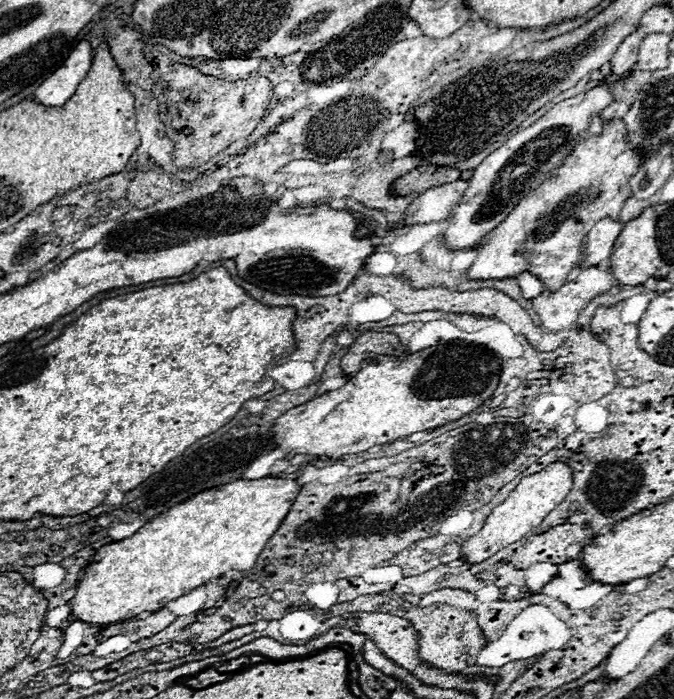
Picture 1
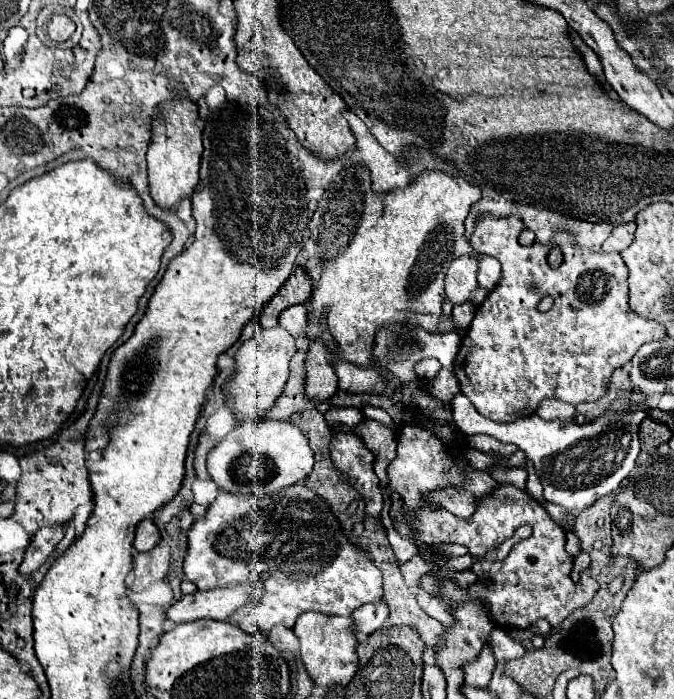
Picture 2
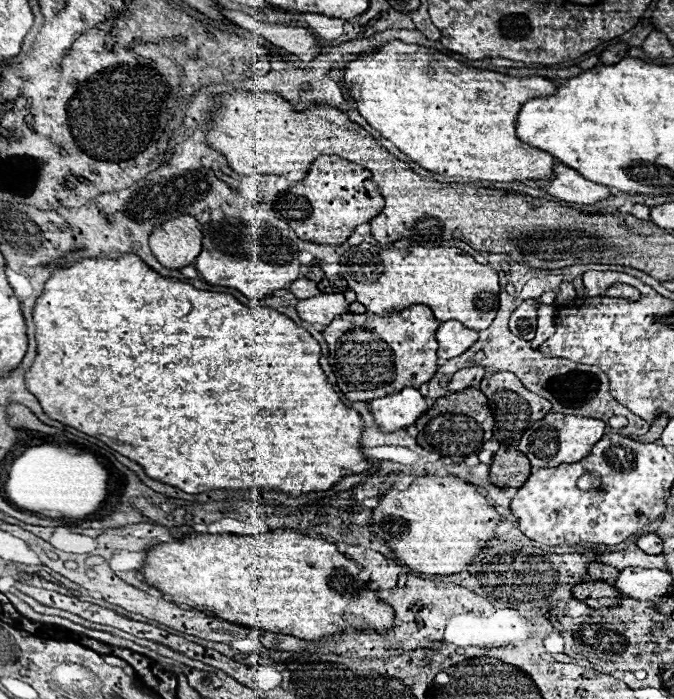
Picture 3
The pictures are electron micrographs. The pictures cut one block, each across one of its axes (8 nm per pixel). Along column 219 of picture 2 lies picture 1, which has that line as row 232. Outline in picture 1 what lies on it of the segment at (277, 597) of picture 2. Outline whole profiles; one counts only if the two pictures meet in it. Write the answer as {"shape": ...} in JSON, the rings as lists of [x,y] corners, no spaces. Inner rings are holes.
{"shape":[[[606,122],[600,136],[578,142],[564,164],[520,200],[504,224],[494,228],[488,242],[478,248],[468,276],[472,280],[506,278],[528,270],[544,282],[544,288],[558,290],[564,276],[580,262],[580,246],[590,228],[606,216],[620,218],[622,204],[630,196],[626,182],[638,172],[638,166],[640,154],[626,144],[624,122]],[[568,206],[572,214],[568,214]]]}

